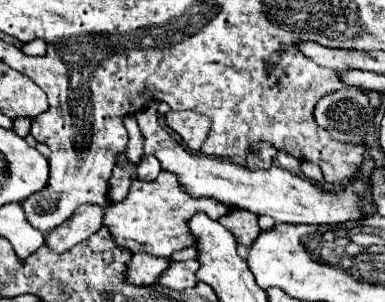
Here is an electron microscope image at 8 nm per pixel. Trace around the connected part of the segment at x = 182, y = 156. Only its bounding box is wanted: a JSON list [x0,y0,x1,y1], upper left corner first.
[135,103,364,225]

